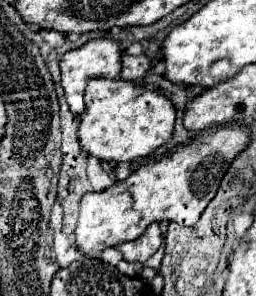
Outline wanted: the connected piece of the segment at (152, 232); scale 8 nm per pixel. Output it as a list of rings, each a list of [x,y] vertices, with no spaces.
[[[153,222],[145,232],[143,236],[139,236],[137,240],[133,242],[123,242],[117,246],[117,250],[121,250],[123,254],[123,260],[127,262],[145,262],[149,260],[149,256],[153,256],[157,252],[157,248],[163,244],[163,236],[161,236],[161,230],[159,230],[159,224]]]

